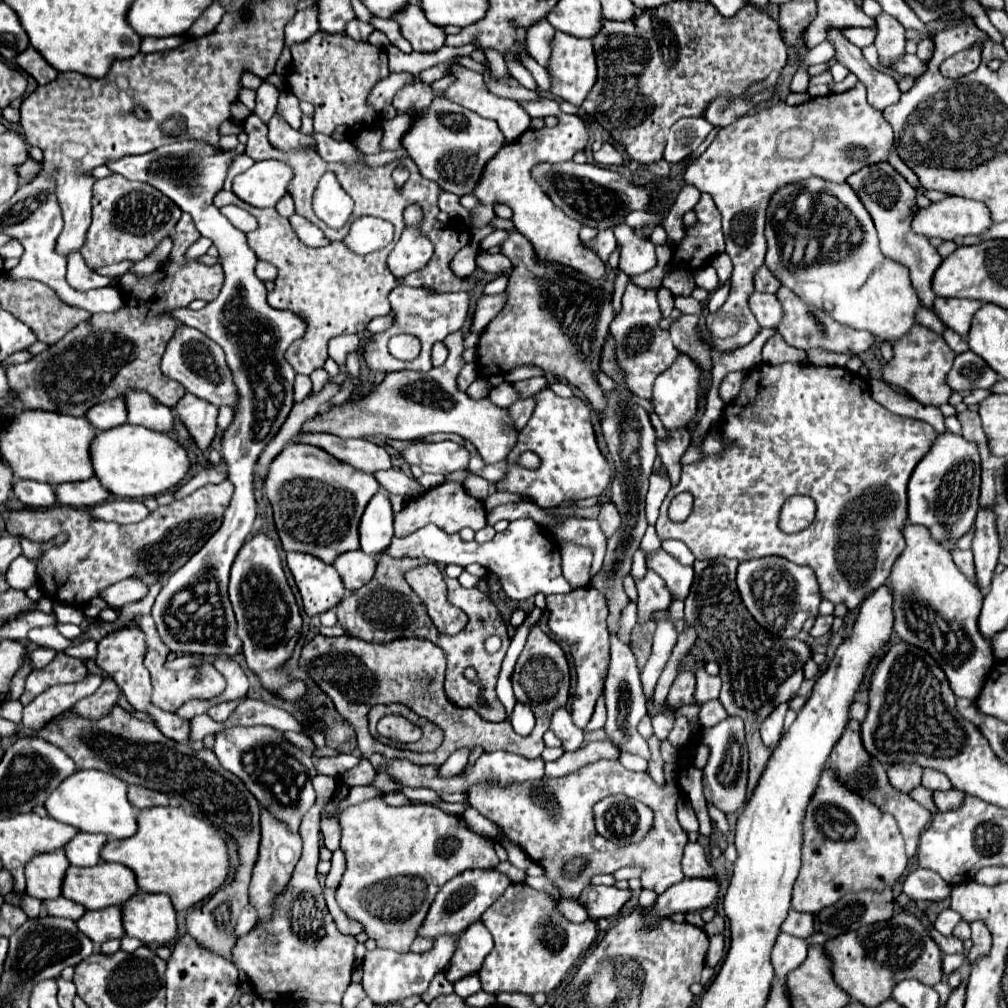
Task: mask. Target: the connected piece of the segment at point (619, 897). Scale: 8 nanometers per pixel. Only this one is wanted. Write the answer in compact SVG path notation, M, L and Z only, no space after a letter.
M587 886L581 892L579 904L585 906L591 920L615 916L621 906L631 898L631 890L619 890L615 886Z

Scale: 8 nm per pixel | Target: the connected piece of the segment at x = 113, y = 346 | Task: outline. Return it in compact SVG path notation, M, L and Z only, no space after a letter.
M183 214L171 236L173 250L155 274L145 278L123 274L111 284L125 292L125 306L121 310L93 314L89 322L75 326L75 330L63 336L47 352L37 354L25 364L5 366L9 386L17 390L23 408L83 416L91 406L123 396L127 390L145 390L161 404L173 408L185 390L179 382L165 378L159 370L165 346L179 324L171 320L169 312L183 308L193 300L211 302L223 286L223 268L219 264L205 266L195 260L185 260L185 250L200 236L189 214Z

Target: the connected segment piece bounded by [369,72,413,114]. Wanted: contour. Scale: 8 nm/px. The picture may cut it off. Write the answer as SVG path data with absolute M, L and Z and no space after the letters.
M409 72L389 74L389 78L379 80L377 86L373 86L373 90L369 92L369 106L373 106L373 110L377 110L377 114L381 114L381 110L391 104L395 92L411 80L413 80L413 74L409 74Z

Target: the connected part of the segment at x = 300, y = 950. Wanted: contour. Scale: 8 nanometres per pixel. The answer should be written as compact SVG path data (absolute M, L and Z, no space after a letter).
M315 776L313 788L317 792L317 802L309 810L309 814L303 816L303 822L299 828L299 834L303 840L303 856L295 866L295 872L293 872L293 878L291 878L287 890L281 892L275 900L273 918L261 926L255 926L255 930L251 930L247 936L241 936L237 940L237 944L233 946L233 964L237 966L237 970L247 974L247 978L259 998L275 1002L277 1006L293 1006L303 1000L337 1002L339 1004L347 986L351 984L351 972L353 972L353 962L355 962L353 950L357 946L357 940L355 940L355 936L341 934L335 928L335 922L325 906L323 888L317 880L317 870L315 870L315 866L319 862L319 816L321 816L325 804L333 798L333 794L337 790L337 780L331 776Z

